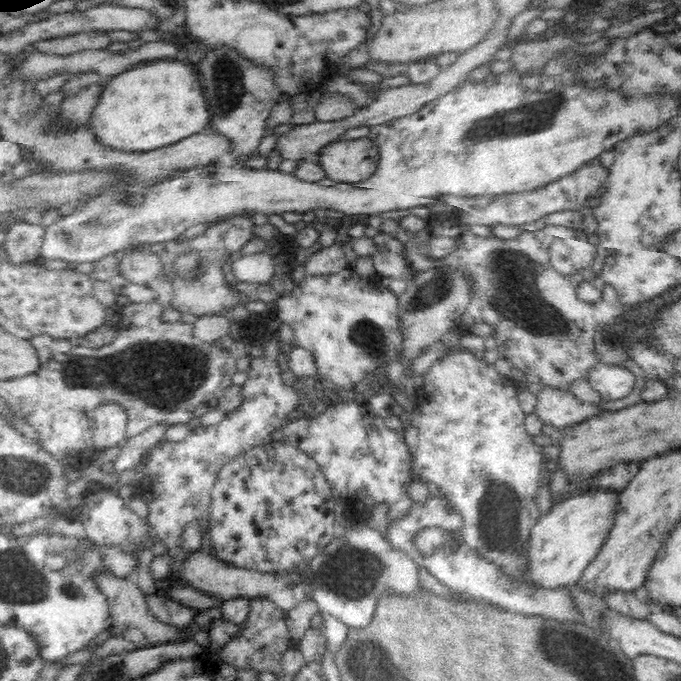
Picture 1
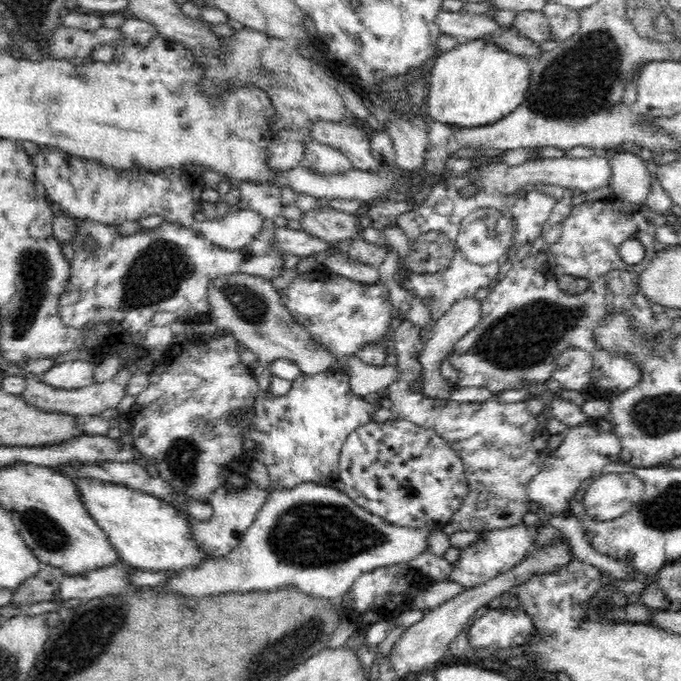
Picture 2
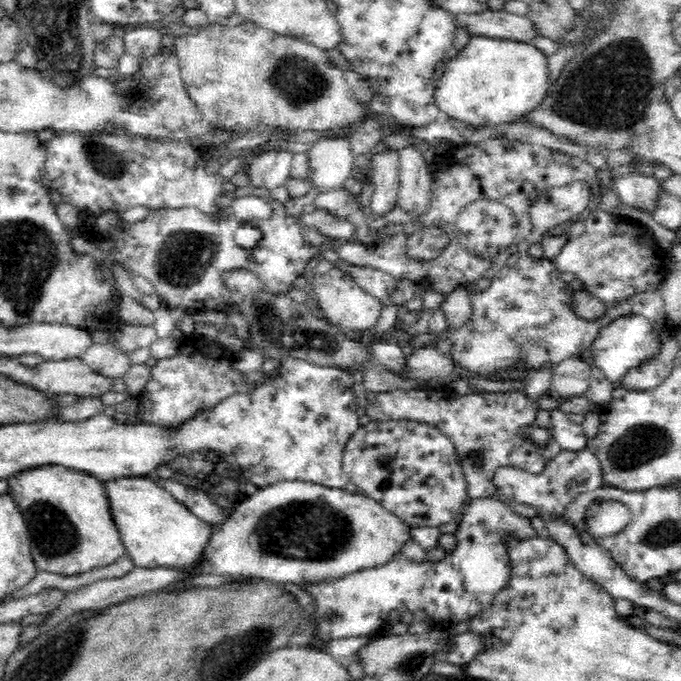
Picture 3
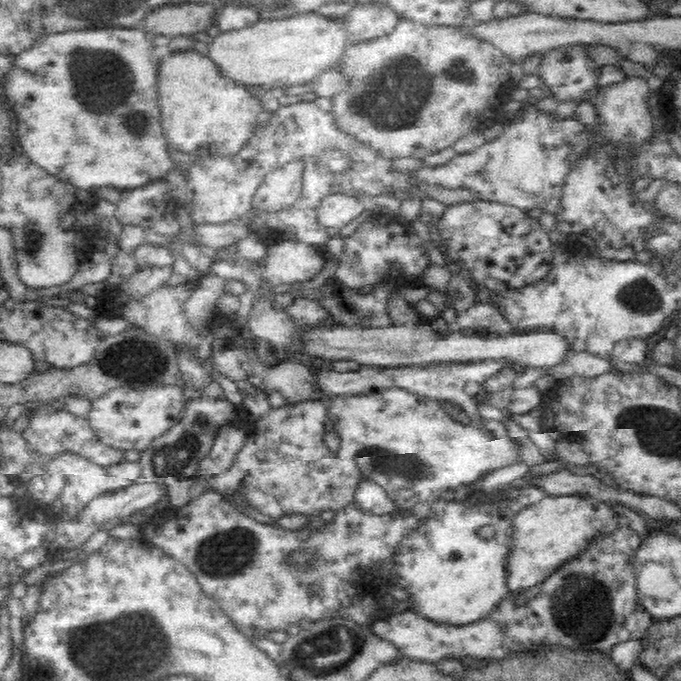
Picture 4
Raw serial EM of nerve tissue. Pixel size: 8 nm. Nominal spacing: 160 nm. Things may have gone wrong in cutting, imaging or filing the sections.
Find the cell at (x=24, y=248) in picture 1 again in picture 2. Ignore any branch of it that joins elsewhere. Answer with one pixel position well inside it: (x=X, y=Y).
(x=631, y=183)

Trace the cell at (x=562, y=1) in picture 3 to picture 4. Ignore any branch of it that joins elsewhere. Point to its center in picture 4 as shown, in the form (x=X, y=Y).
(x=182, y=19)

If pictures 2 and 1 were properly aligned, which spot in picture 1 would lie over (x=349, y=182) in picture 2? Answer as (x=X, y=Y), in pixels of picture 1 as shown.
(x=320, y=194)

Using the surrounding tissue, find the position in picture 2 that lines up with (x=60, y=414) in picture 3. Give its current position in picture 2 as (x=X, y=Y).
(x=45, y=432)

